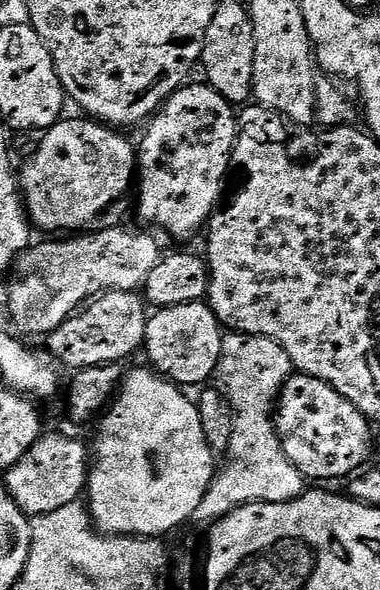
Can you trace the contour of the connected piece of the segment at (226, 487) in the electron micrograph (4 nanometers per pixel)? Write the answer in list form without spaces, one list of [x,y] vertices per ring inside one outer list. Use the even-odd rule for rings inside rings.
[[[228,332],[224,334],[224,343],[220,353],[218,367],[218,379],[224,385],[223,393],[230,403],[233,416],[233,435],[230,436],[229,448],[226,453],[228,463],[223,463],[222,469],[212,479],[208,491],[204,493],[204,499],[198,504],[194,515],[195,521],[211,524],[225,512],[233,509],[237,504],[245,502],[275,502],[296,498],[306,488],[306,479],[286,456],[286,452],[280,443],[280,437],[276,434],[274,421],[274,403],[277,401],[280,388],[290,373],[290,359],[279,342],[273,338],[267,338],[261,334],[241,334]]]

